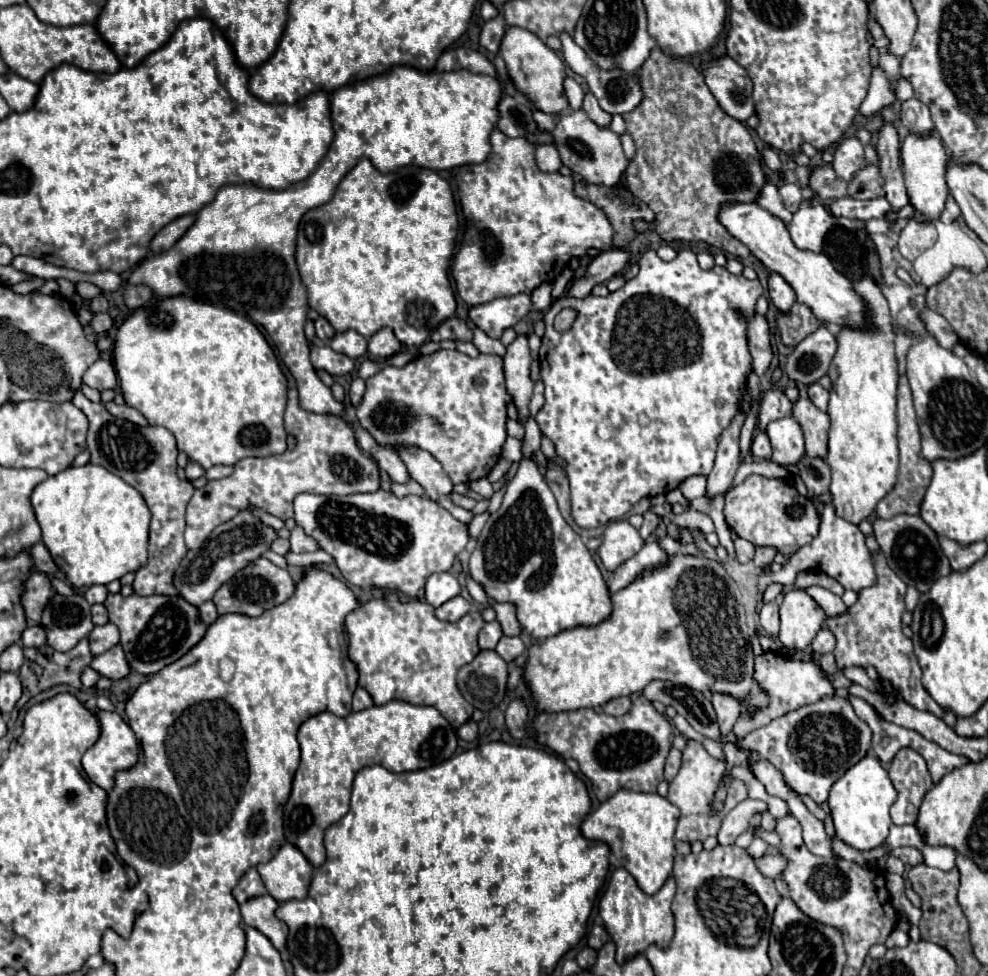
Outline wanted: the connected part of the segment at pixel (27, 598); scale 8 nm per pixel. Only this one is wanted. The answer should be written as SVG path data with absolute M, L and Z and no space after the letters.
M33 572L27 580L25 580L25 592L23 592L23 606L25 606L25 614L31 622L39 622L41 620L41 612L45 608L45 604L49 604L49 596L55 596L55 588L51 586L51 580L47 574L39 574Z

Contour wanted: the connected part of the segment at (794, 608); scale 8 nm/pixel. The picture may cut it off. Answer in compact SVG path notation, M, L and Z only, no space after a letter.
M797 588L785 594L779 614L779 640L785 648L791 650L805 650L813 642L813 636L817 636L817 632L823 628L823 622L827 618L823 608L805 590Z

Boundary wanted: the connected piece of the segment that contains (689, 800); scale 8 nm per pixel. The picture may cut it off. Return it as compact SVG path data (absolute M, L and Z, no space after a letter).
M689 740L687 748L683 750L683 764L675 780L669 784L669 796L667 796L667 800L681 810L679 826L675 832L677 840L693 844L697 840L703 842L709 836L717 836L721 820L723 820L723 812L713 812L711 800L723 778L725 778L725 764L709 756L699 742Z

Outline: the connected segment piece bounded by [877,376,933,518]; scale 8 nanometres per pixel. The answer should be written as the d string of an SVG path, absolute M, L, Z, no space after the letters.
M907 376L899 378L897 422L899 422L899 454L901 454L899 478L897 478L895 488L885 496L885 500L879 502L879 506L877 506L877 516L879 518L893 518L897 514L917 516L919 508L921 508L921 500L925 496L925 490L929 486L929 480L933 478L933 466L931 466L931 462L919 456L919 452L921 452L921 436L919 436L919 428L917 428L917 416L915 416L915 408L913 408L913 400L911 400L911 390L909 390Z

